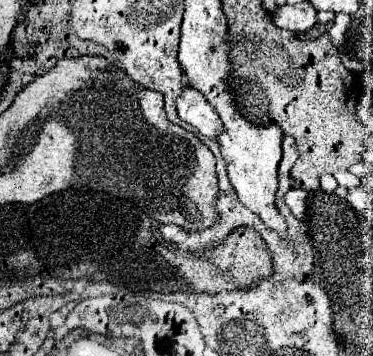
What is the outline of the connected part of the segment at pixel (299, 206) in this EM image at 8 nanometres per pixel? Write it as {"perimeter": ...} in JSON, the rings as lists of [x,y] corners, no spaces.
{"perimeter":[[[289,189],[287,195],[285,195],[287,207],[289,207],[291,213],[293,213],[295,217],[299,217],[299,219],[303,219],[305,213],[307,213],[307,197],[309,197],[309,193],[303,191],[303,189]]]}

